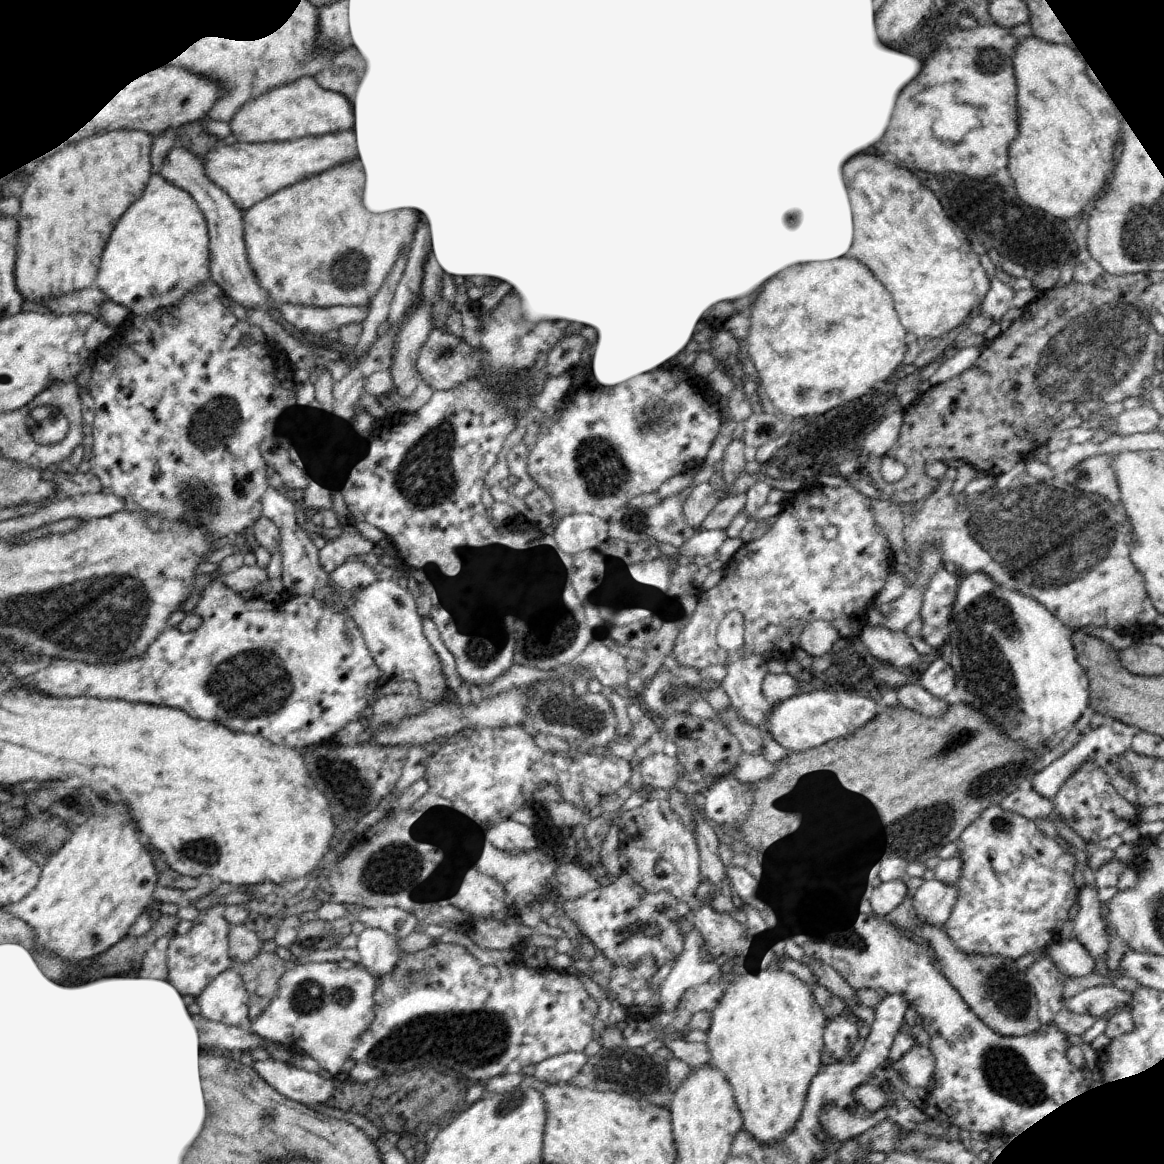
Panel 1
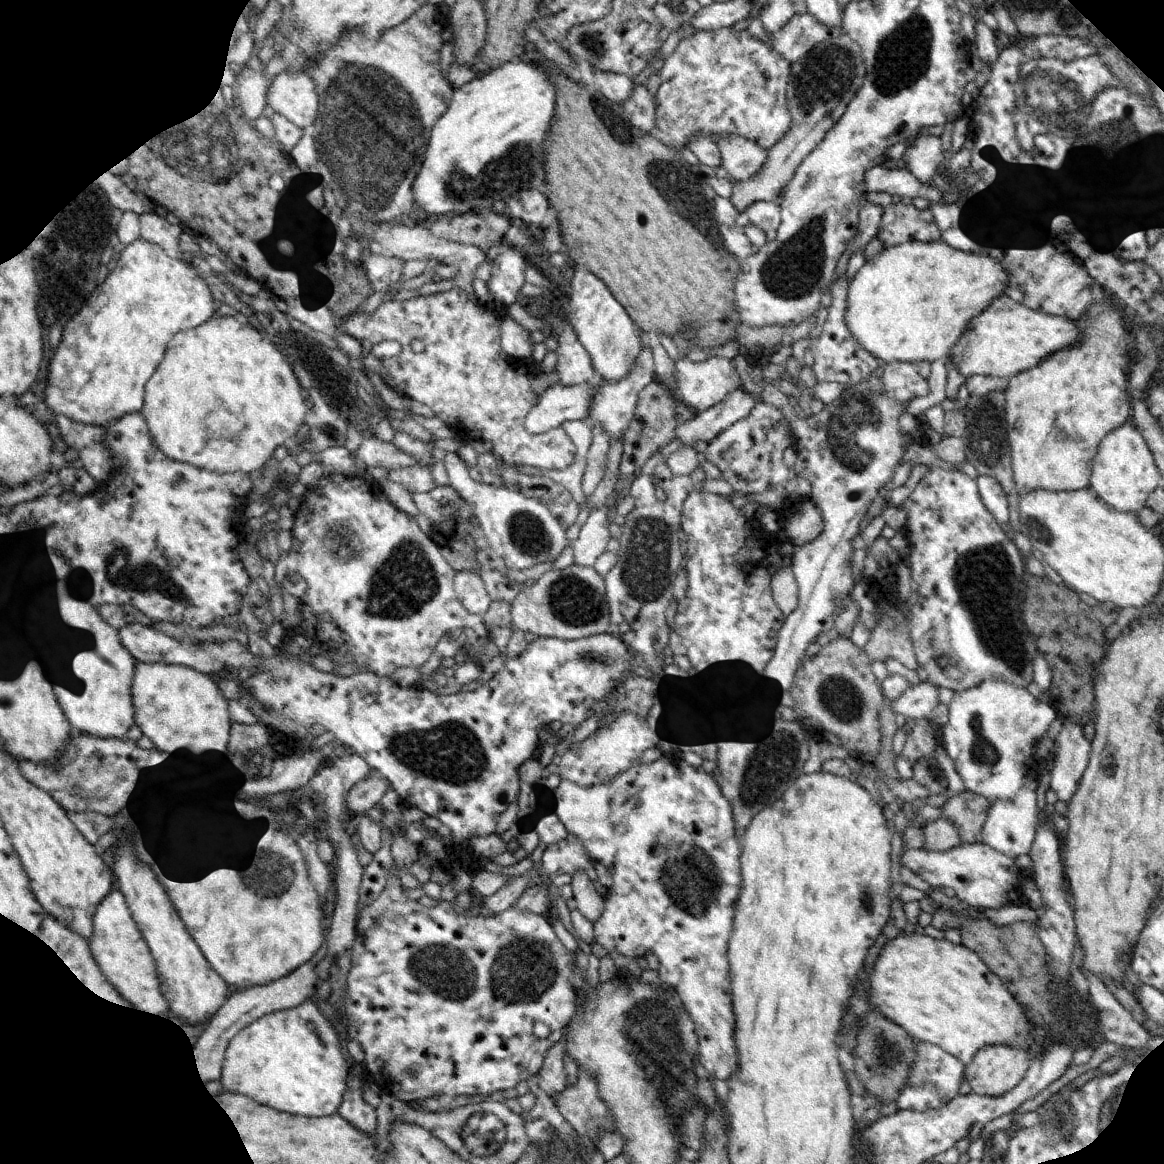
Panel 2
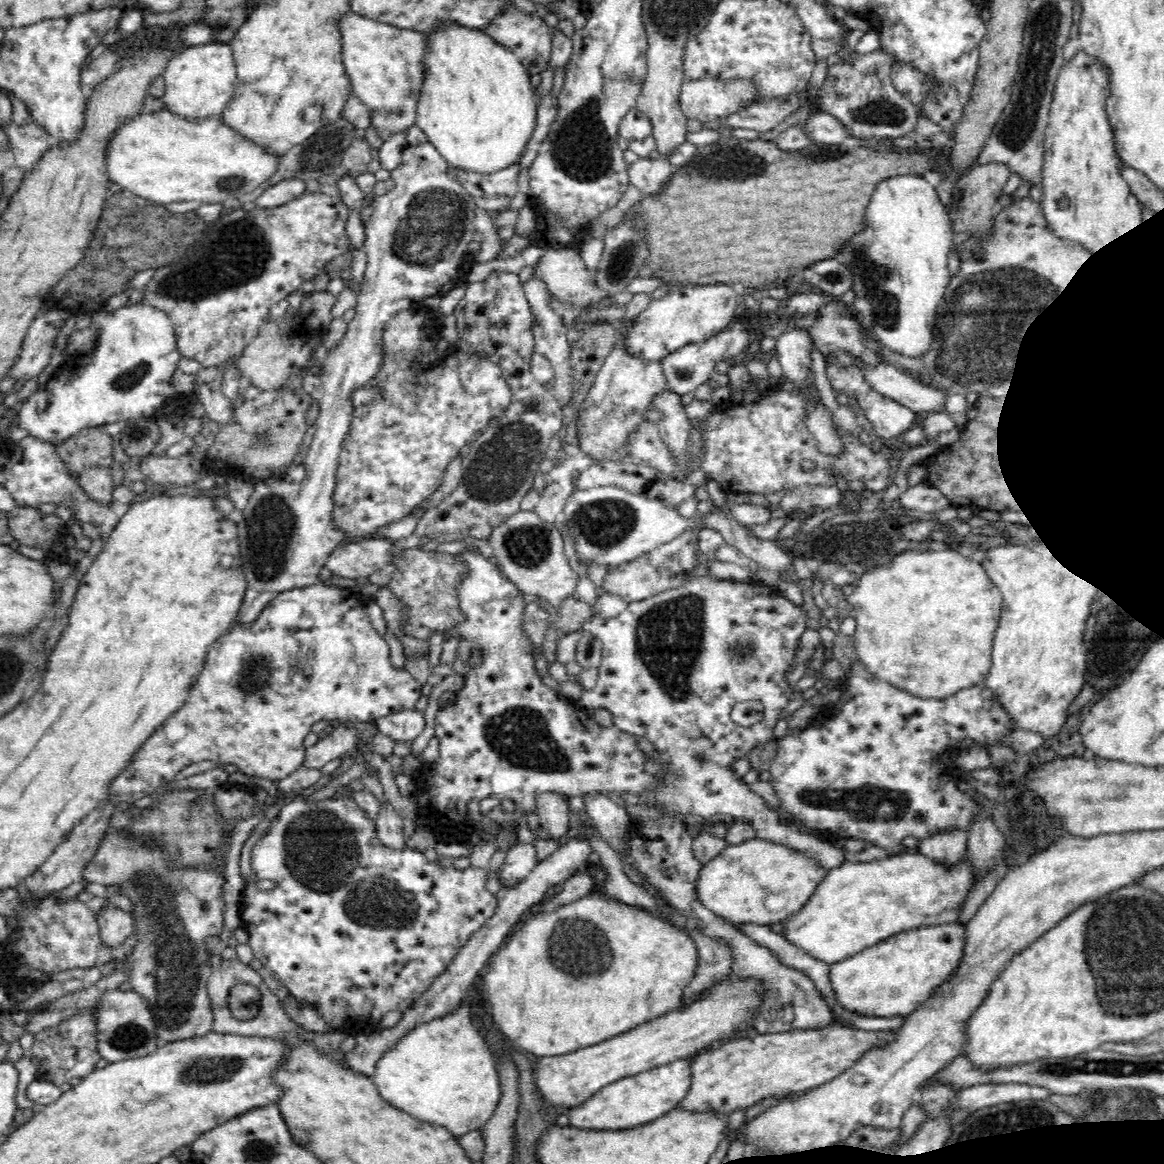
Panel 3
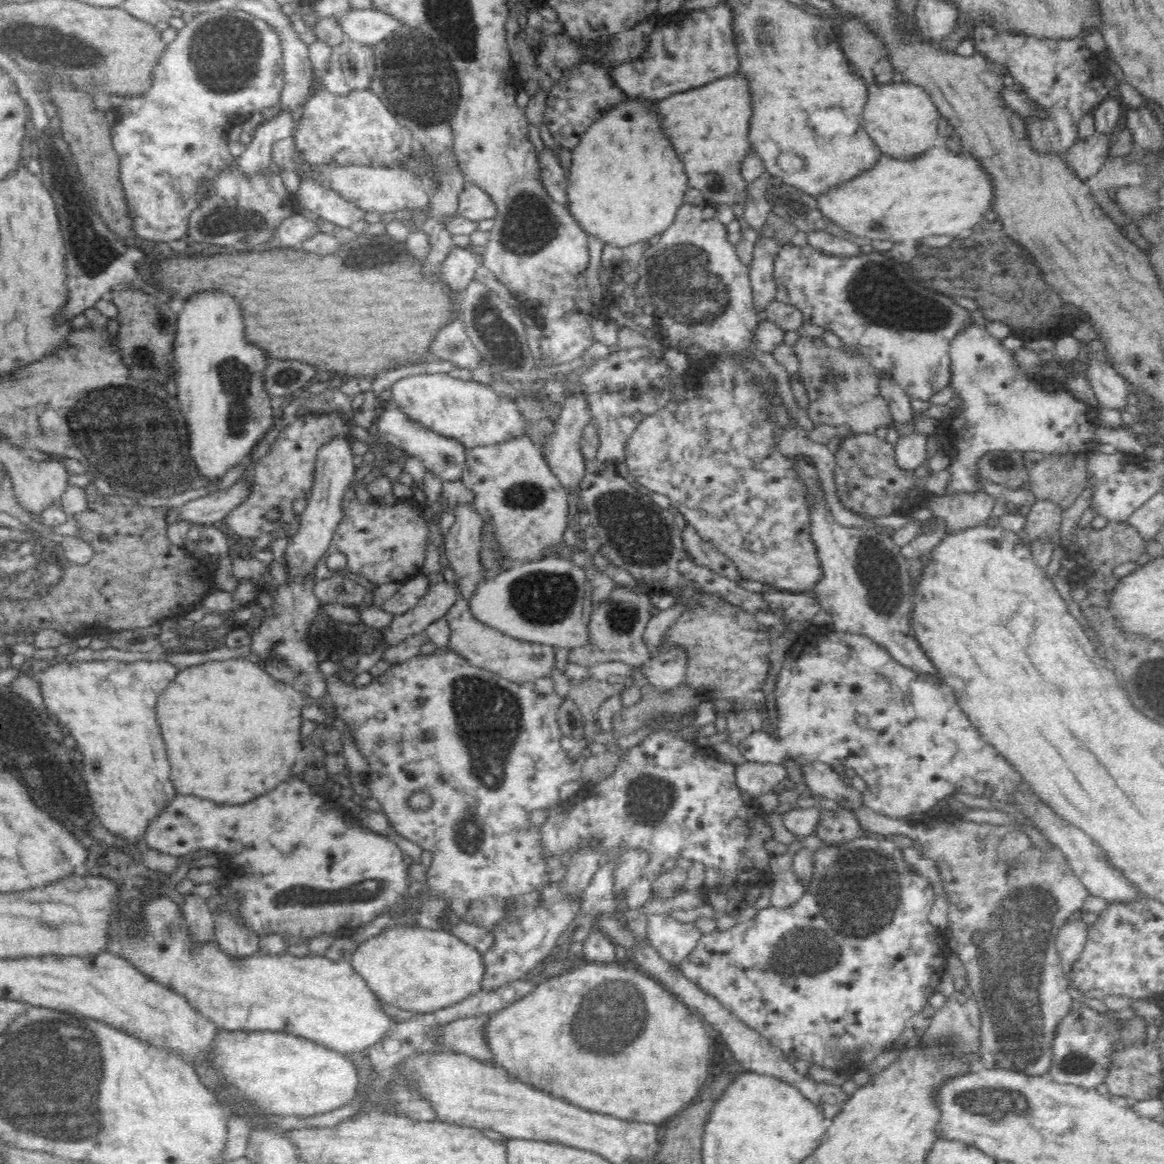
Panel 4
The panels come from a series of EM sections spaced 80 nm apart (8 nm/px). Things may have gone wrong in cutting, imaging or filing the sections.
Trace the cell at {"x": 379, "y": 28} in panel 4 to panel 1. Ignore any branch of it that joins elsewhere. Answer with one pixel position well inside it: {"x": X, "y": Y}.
{"x": 1098, "y": 1000}

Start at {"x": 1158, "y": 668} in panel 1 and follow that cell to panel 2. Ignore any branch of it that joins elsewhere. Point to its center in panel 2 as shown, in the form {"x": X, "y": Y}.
{"x": 468, "y": 15}

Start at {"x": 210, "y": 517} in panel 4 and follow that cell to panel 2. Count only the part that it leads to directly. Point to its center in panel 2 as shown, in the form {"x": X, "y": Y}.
{"x": 410, "y": 244}

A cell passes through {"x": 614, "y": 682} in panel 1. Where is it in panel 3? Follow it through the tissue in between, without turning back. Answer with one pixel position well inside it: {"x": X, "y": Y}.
{"x": 558, "y": 483}

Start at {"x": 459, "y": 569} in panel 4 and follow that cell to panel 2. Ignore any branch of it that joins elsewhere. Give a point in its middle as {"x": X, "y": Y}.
{"x": 558, "y": 404}

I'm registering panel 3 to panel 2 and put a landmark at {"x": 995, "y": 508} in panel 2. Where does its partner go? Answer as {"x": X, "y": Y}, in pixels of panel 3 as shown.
{"x": 273, "y": 193}

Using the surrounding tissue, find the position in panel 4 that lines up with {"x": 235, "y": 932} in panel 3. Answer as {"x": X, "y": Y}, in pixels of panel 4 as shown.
{"x": 951, "y": 968}

